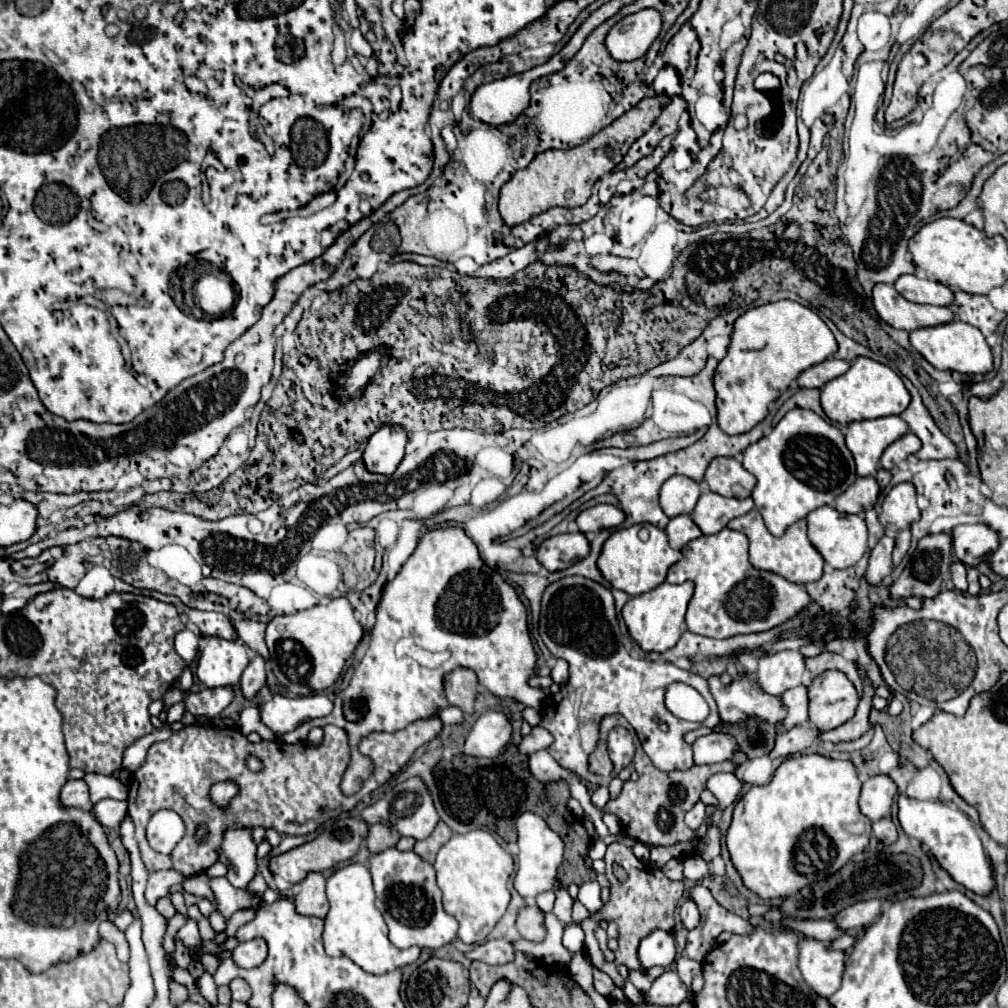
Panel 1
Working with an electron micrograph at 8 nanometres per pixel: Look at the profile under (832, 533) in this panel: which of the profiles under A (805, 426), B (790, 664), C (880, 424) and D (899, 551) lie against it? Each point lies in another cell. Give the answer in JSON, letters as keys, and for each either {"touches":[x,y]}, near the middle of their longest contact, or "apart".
{"A":{"touches":[819,507]},"B":"apart","C":"apart","D":"apart"}

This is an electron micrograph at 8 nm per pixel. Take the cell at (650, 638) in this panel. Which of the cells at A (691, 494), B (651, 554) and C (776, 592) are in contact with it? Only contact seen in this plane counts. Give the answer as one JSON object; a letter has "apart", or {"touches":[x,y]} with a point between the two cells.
{"A":"apart","B":{"touches":[648,590]},"C":{"touches":[690,598]}}

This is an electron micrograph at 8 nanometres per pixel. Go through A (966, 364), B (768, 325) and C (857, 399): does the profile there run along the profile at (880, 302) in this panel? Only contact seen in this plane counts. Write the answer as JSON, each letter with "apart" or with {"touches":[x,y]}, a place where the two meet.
{"A":{"touches":[932,326]},"B":"apart","C":"apart"}

